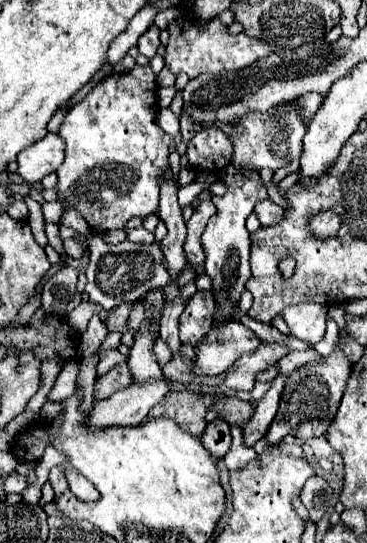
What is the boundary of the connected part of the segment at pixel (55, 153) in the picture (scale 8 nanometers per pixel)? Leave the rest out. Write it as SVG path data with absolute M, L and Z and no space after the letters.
M47 134L41 142L19 152L19 174L25 182L35 184L43 176L55 172L65 160L65 142L59 134Z

